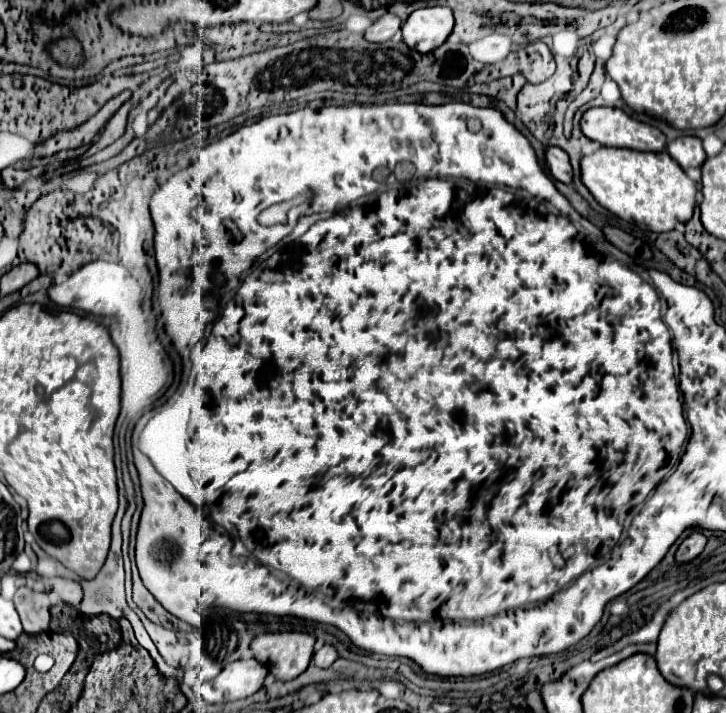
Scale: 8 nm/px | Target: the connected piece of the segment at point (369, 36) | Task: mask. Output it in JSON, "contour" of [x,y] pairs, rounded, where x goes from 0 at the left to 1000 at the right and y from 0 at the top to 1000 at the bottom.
{"contour":[[[529,20],[523,28],[518,28],[501,48],[507,59],[532,59],[537,56],[554,36],[554,28],[540,20]]]}

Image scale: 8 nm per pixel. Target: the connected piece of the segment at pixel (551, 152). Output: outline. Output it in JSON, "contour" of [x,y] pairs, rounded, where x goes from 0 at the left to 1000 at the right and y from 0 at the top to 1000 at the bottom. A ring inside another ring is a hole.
{"contour":[[[752,208],[752,227],[758,236],[758,244],[777,255],[777,258],[788,258],[788,233],[785,233],[785,222],[774,208]]]}

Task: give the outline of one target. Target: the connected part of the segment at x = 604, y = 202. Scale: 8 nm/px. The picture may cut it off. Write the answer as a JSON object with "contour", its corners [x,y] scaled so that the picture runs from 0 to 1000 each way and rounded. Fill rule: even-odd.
{"contour":[[[829,205],[802,222],[802,255],[821,283],[851,306],[882,317],[884,323],[920,325],[934,311],[953,306],[961,261],[920,219],[920,213],[879,213],[865,208]]]}

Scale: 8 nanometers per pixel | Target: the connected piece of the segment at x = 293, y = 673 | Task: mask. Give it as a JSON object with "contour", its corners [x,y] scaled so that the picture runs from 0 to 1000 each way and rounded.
{"contour":[[[377,886],[355,889],[344,912],[383,954],[402,954],[413,948],[433,917],[435,895],[419,886]]]}

